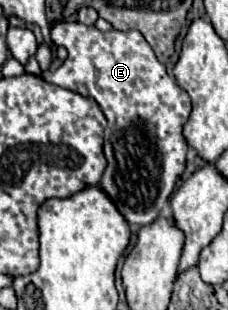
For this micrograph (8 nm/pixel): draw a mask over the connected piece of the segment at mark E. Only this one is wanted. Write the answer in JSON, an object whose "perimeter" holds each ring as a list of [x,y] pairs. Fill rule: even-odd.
{"perimeter":[[[56,22],[52,28],[52,40],[56,46],[64,46],[68,50],[68,58],[56,72],[46,70],[41,77],[50,84],[94,98],[108,120],[104,134],[104,154],[108,166],[100,180],[100,188],[104,190],[104,194],[108,194],[108,198],[114,202],[128,224],[152,224],[164,210],[164,204],[170,200],[176,178],[180,178],[186,168],[188,142],[182,134],[182,128],[192,112],[188,92],[182,90],[166,72],[166,66],[156,58],[150,44],[138,30],[100,32],[96,26],[84,26],[78,22]]]}

